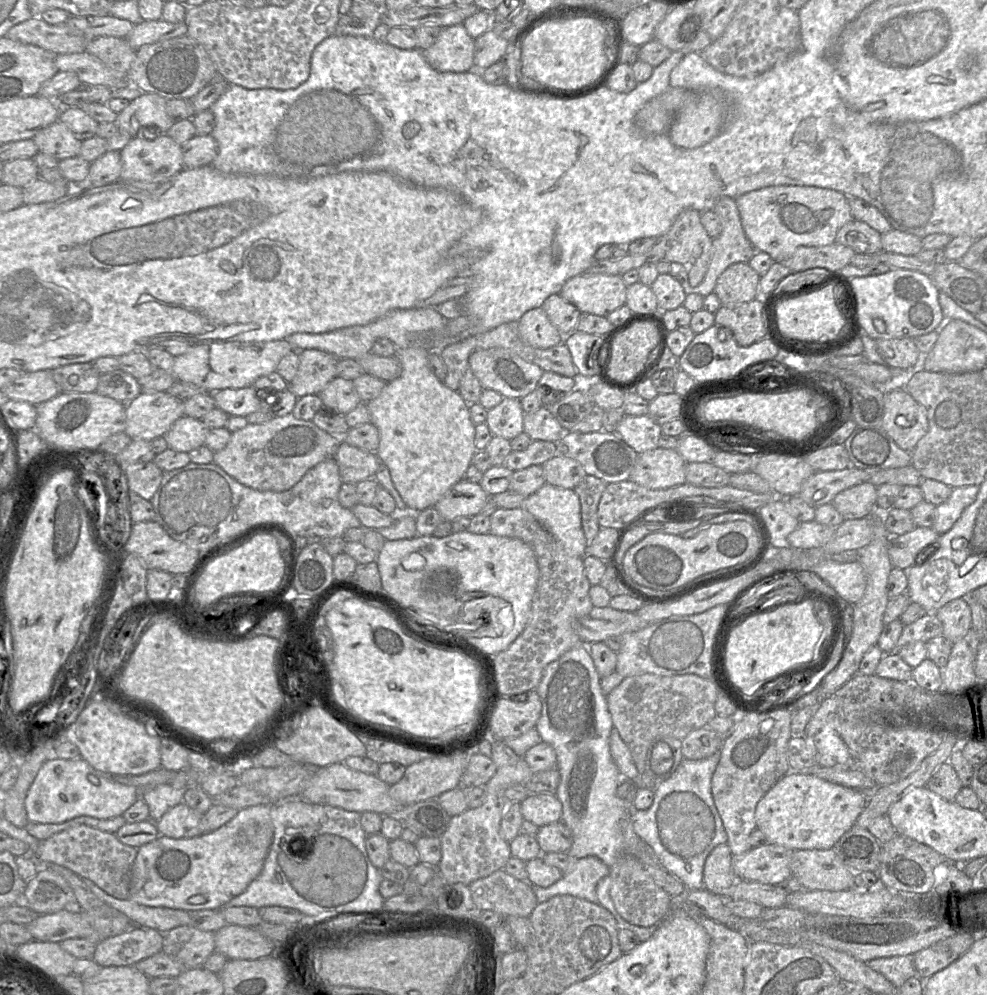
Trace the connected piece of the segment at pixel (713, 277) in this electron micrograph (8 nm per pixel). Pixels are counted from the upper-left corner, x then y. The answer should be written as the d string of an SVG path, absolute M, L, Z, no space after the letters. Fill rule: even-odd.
M721 196L716 201L713 211L719 216L722 230L721 233L713 238L712 242L712 257L705 274L704 280L697 286L692 287L688 282L687 268L681 263L670 263L669 274L673 276L682 286L685 294L697 293L703 297L714 292L716 281L718 277L728 268L730 265L738 262L748 263L750 258L755 254L756 249L747 238L740 218L740 213L734 198L728 196Z

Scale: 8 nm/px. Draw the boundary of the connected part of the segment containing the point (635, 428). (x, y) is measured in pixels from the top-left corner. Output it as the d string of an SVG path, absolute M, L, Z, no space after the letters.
M647 414L624 415L617 424L615 433L639 454L657 448L662 431L661 425Z

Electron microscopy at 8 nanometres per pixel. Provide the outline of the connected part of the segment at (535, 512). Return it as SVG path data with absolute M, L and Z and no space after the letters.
M546 483L535 493L525 498L520 508L531 513L561 543L568 555L583 558L586 556L586 539L581 523L580 500L573 489Z

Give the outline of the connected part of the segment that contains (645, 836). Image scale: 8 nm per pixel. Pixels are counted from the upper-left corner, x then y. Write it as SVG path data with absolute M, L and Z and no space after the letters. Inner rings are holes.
M721 748L704 759L689 760L683 758L675 772L655 789L652 805L645 810L637 810L635 807L633 809L634 831L653 849L662 867L682 881L688 890L704 888L703 872L706 858L716 846L728 841L711 791L711 779L720 757Z

